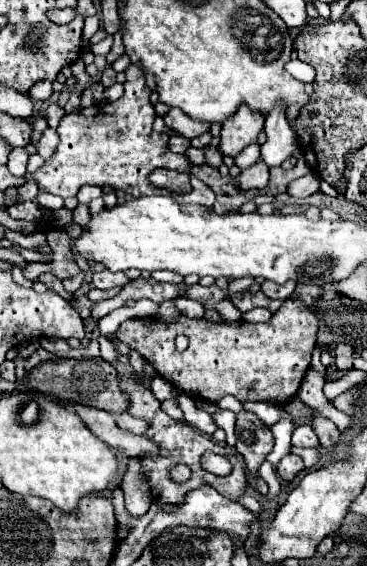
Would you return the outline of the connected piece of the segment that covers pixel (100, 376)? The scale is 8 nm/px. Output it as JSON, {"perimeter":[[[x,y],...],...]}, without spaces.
{"perimeter":[[[102,357],[44,361],[34,371],[30,371],[24,381],[32,389],[52,395],[54,399],[58,399],[62,403],[80,403],[80,405],[88,405],[88,407],[102,409],[108,413],[124,413],[128,409],[126,395],[118,389],[118,373]]]}

